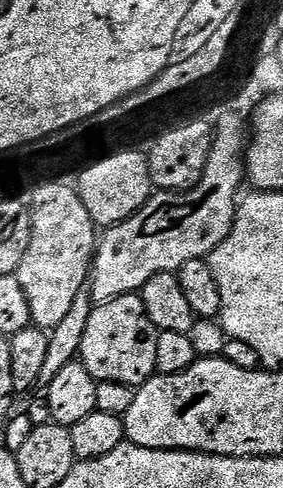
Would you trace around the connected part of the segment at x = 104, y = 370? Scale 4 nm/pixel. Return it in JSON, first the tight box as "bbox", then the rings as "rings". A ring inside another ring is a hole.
{"bbox":[78,295,159,387],"rings":[[[127,295],[104,301],[95,304],[94,310],[90,312],[88,327],[84,327],[84,339],[80,343],[78,357],[88,371],[88,375],[92,375],[95,381],[111,381],[137,387],[155,376],[156,339],[159,332],[159,329],[152,323],[152,319],[148,319],[148,311],[144,311],[141,296]]]}

